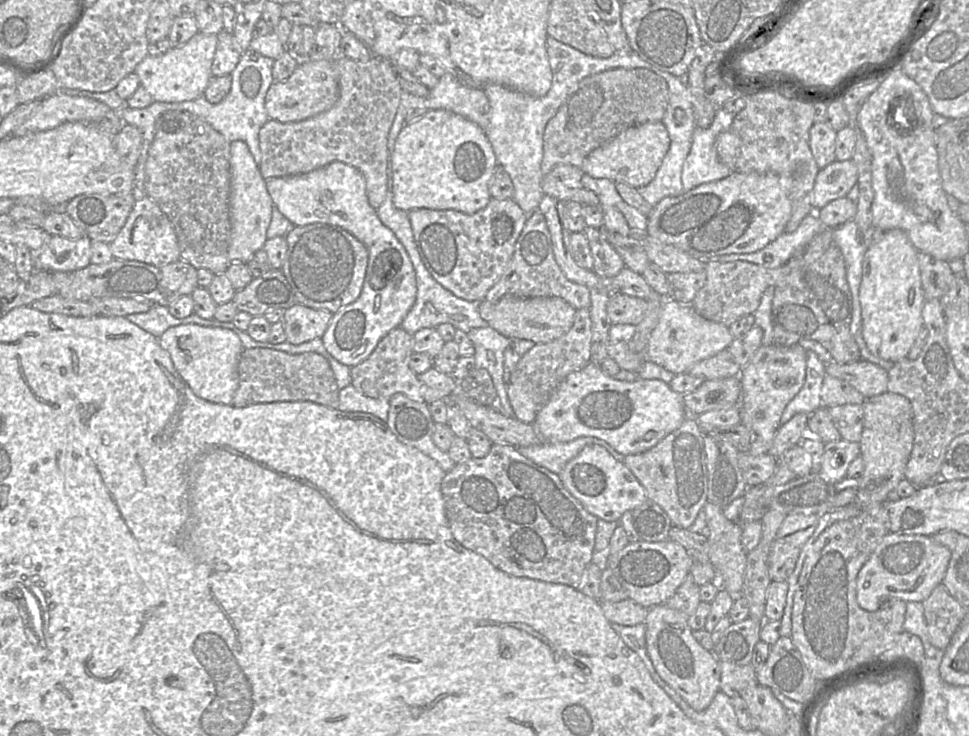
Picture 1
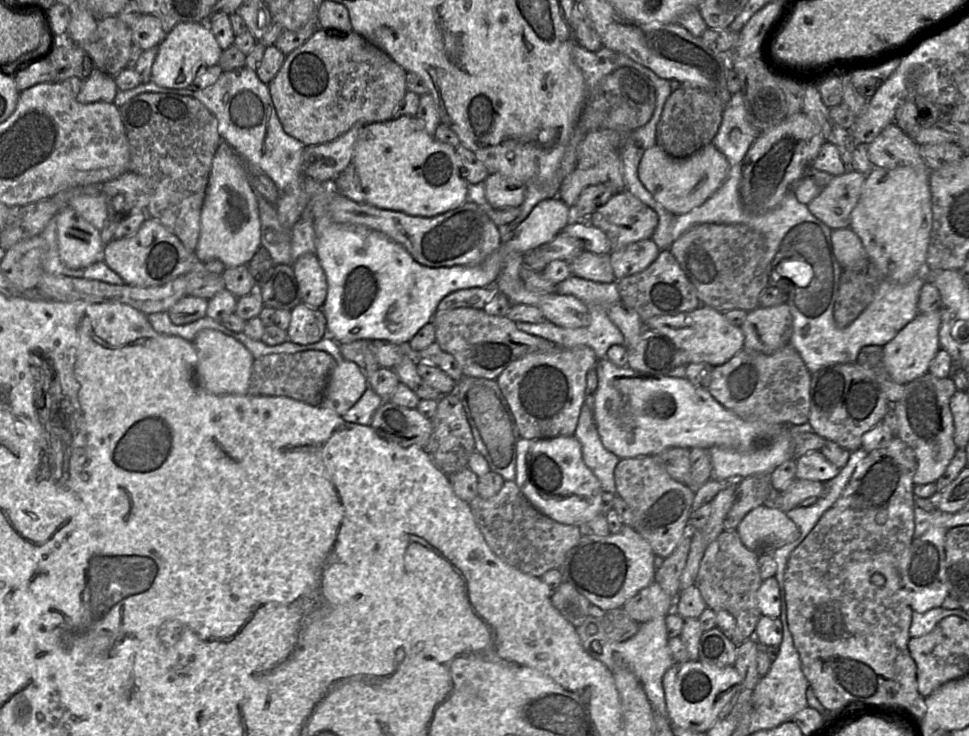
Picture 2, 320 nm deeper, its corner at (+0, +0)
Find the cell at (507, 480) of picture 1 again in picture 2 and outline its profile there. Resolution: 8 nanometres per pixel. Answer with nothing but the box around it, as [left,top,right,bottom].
[469,481,582,577]

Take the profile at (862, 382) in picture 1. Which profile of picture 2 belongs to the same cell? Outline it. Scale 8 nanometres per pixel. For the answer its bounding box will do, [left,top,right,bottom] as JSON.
[883,311,941,384]

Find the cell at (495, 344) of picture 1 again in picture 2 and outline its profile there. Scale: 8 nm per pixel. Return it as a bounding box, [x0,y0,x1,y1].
[452,376,521,481]

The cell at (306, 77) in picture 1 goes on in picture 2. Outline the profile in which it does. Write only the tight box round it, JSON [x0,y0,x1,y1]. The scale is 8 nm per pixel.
[268,28,407,147]

